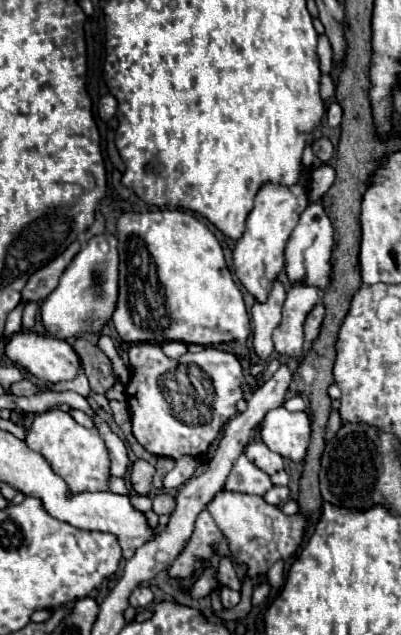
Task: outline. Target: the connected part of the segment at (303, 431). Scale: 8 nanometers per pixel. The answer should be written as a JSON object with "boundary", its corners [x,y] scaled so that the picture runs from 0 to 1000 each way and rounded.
{"boundary":[[[706,639],[676,646],[651,668],[656,696],[726,728],[756,728],[776,687],[776,665],[761,649],[721,649]]]}

